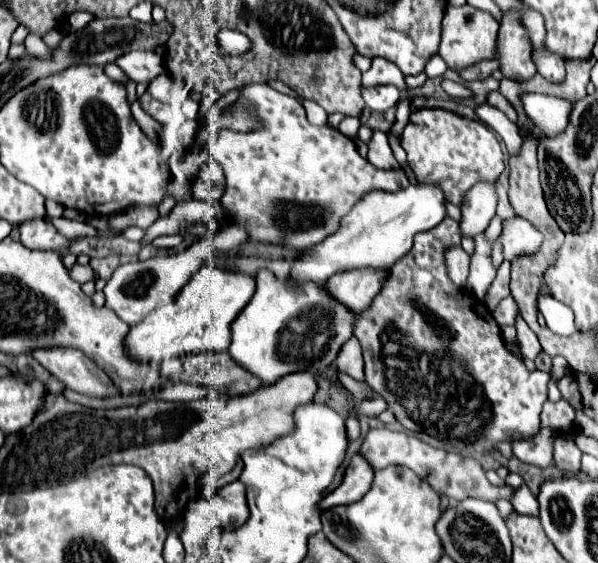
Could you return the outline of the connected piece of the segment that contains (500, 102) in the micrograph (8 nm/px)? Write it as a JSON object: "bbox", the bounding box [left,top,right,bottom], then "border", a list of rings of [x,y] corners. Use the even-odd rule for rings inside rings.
{"bbox":[487,91,517,123],"border":[[[491,91],[487,97],[487,103],[492,105],[493,107],[497,107],[497,109],[501,109],[513,123],[517,123],[517,111],[511,107],[511,103],[501,95],[501,93],[493,93]]]}

